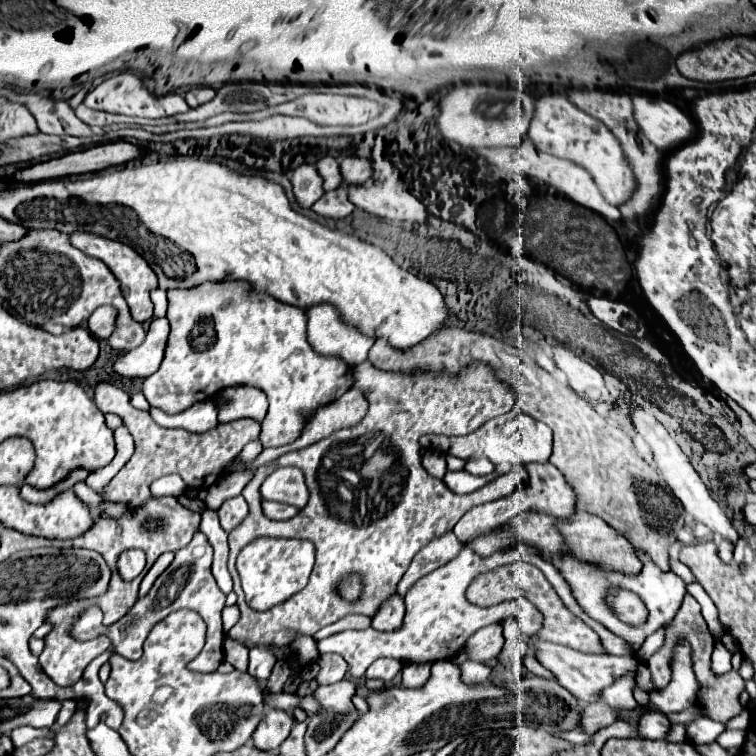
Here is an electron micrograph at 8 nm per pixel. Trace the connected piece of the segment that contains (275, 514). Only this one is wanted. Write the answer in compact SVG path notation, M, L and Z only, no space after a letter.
M262 503L262 509L264 509L264 513L270 517L270 519L278 519L278 521L282 521L282 519L290 519L290 517L294 517L296 513L298 513L298 509L296 507L286 507L286 505L282 505L282 503Z

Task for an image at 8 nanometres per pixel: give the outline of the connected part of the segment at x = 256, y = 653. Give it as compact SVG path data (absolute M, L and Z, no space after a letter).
M250 649L250 665L248 665L248 673L252 677L256 677L258 681L268 681L270 673L274 667L274 655L270 651L262 651L262 649Z

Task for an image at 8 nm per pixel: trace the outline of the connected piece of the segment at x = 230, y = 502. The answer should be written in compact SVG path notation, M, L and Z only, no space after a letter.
M234 497L234 499L226 499L220 509L218 509L218 517L220 517L220 525L226 533L230 533L234 527L238 527L244 517L248 515L248 505L242 497Z

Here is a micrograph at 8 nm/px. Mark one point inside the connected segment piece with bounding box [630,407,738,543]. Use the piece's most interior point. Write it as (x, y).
(674, 466)

